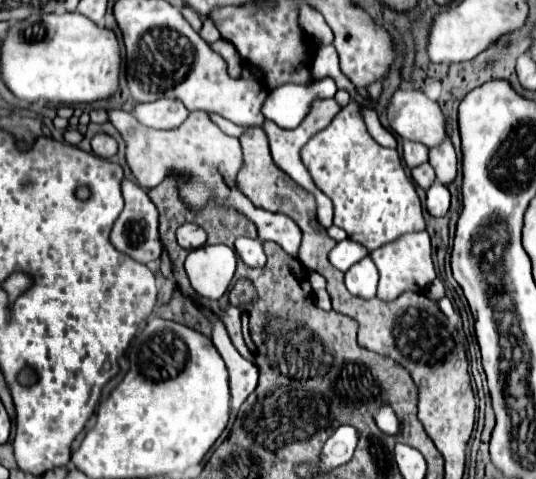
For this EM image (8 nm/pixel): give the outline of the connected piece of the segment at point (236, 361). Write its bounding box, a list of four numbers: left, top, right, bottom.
[208,313,258,409]

